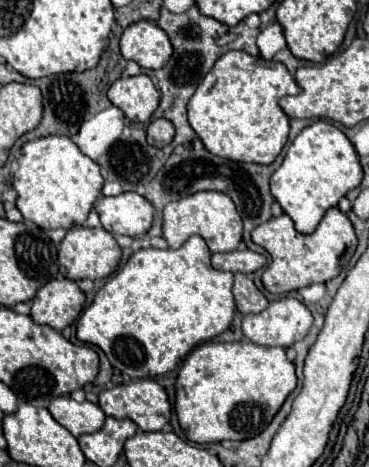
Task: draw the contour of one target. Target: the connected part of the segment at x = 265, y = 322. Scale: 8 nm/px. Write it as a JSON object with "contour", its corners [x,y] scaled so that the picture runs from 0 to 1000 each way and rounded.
{"contour":[[[799,636],[740,645],[707,670],[659,683],[659,713],[675,730],[724,743],[789,743],[843,704],[848,675],[832,653]]]}

